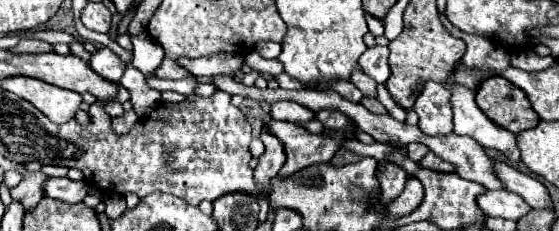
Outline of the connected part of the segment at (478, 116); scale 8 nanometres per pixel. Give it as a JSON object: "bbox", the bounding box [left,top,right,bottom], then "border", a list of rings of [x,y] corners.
{"bbox":[445,83,519,161],"border":[[[445,83],[445,89],[451,93],[453,123],[457,135],[473,137],[481,147],[493,147],[503,151],[511,161],[519,161],[517,139],[513,133],[497,127],[485,113],[475,105],[473,91],[459,83]]]}

